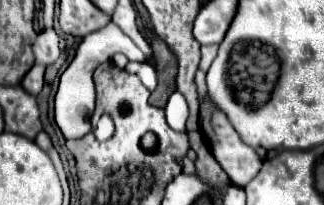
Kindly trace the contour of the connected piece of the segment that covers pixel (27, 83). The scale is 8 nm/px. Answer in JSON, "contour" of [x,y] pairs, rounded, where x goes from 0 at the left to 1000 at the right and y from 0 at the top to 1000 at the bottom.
{"contour":[[[108,312],[108,322],[77,361],[65,420],[71,420],[96,468],[114,468],[114,459],[133,439],[133,410],[139,410],[139,400],[133,400],[133,361],[139,361],[139,322]]]}

